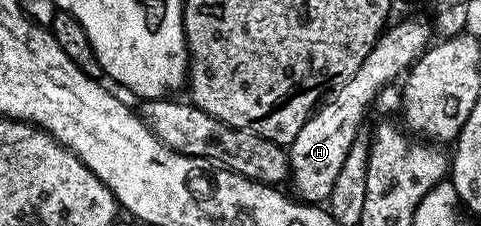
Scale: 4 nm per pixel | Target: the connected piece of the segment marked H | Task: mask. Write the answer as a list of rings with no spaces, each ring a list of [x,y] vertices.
[[[402,20],[399,24],[391,23],[378,37],[374,48],[364,58],[360,70],[348,78],[325,102],[319,103],[317,109],[300,126],[300,134],[288,145],[290,157],[290,174],[293,195],[308,203],[325,205],[332,194],[332,186],[343,169],[344,158],[352,147],[358,132],[363,131],[366,111],[370,103],[378,96],[381,88],[386,88],[394,79],[401,77],[415,60],[419,60],[432,40],[432,28],[422,20]]]

